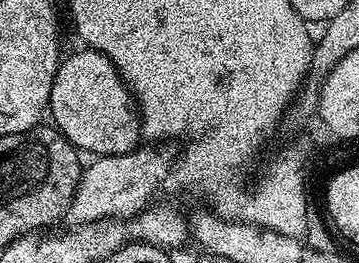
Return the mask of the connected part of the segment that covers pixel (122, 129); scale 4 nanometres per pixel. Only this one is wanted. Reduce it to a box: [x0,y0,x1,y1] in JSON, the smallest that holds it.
[49,47,136,157]

